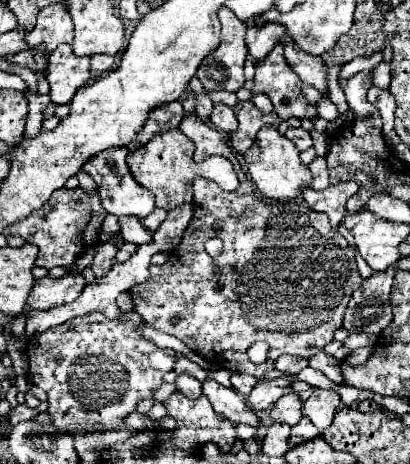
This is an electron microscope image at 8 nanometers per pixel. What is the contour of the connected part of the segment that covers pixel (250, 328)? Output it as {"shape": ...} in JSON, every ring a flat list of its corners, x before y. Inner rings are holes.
{"shape":[[237,190,237,192,235,192,235,194,237,194,237,196,239,196,239,204,237,204,237,202,231,202,231,200,229,200,229,202,227,202,227,204,225,204,225,208,223,208,223,210,221,210,221,206,219,206,219,204,215,204,215,202,213,202,213,200,211,200,211,202,207,202,207,204,203,204,203,206,201,206,201,204,199,204,199,206,197,206,197,204,193,204,193,206,195,206,195,216,193,216,193,220,191,220,191,224,189,224,189,228,187,228,187,232,189,232,189,234,193,234,193,236,195,236,195,234,197,234,197,230,199,230,199,228,201,228,201,230,203,230,203,232,201,232,201,234,203,234,203,236,217,236,217,238,221,238,221,240,223,240,223,244,225,244,225,246,223,246,223,252,221,252,221,254,219,254,219,256,217,256,217,258,211,258,211,256,209,256,209,254,207,254,207,252,197,252,197,250,185,250,185,252,181,252,181,248,183,248,183,246,181,246,181,244,179,244,179,248,177,248,177,250,175,250,175,252,173,252,173,254,169,254,169,256,167,256,167,262,165,262,165,264,161,264,161,266,151,266,151,268,149,268,149,280,147,280,147,282,143,282,143,284,135,284,135,288,131,288,131,292,129,292,129,296,131,296,131,300,133,300,133,310,135,310,135,312,139,312,139,314,141,314,141,316,143,316,143,320,145,320,145,322,147,322,147,324,149,324,149,326,153,326,153,328,155,328,155,330,159,330,159,332,165,332,165,334,171,334,171,336,175,336,175,338,179,338,179,340,181,340,181,342,183,342,183,344,185,344,185,346,187,346,187,348,191,348,191,350,193,350,193,352,197,352,197,354,199,354,199,356,203,356,203,358,205,358,205,360,207,360,207,362,209,362,209,364,213,364,213,366,217,366,217,368,225,368,225,370,229,370,229,372,247,372,247,374,251,374,251,376,257,376,257,378,259,378,259,376,263,376,263,374,265,374,265,372,267,372,267,370,271,370,271,368,273,368,273,362,275,362,275,360,277,360,277,358,279,358,279,356,281,356,281,354,293,354,293,356,301,356,301,358,309,358,309,356,313,356,313,354,317,354,317,352,321,352,321,350,323,350,323,348,325,348,325,344,329,344,329,342,331,342,331,340,333,340,333,332,335,332,335,330,339,330,339,328,341,328,341,324,343,324,343,314,345,314,345,308,347,308,347,302,349,302,349,298,351,298,351,294,353,294,353,290,355,290,355,288,359,288,359,284,361,284,361,282,363,282,363,278,361,278,361,276,359,276,359,272,357,272,357,262,355,262,355,250,353,250,353,248,351,248,351,246,349,246,349,242,347,242,347,240,345,240,345,238,343,238,343,236,341,236,341,234,339,234,339,232,337,232,337,230,333,230,333,228,331,228,331,224,329,224,329,220,327,220,327,216,323,216,323,214,319,214,319,212,311,212,311,210,307,210,307,208,305,208,305,214,303,214,303,218,299,218,299,214,293,214,293,216,291,216,291,214,289,214,289,212,287,212,287,210,285,210,285,212,283,212,283,214,281,214,281,210,277,210,277,206,273,206,273,204,269,204,269,202,261,202,261,200,259,200,259,198,257,198,257,196,255,196,255,194,241,194,241,190],[197,210,209,210,209,212,205,212,205,214,207,214,207,216,199,216,199,212,197,212],[197,218,207,218,207,220,205,220,205,222,207,222,207,224,201,224,201,226,199,226,199,228,197,228],[215,222,219,222,219,224,221,224,221,228,219,228,219,230,213,230,213,224,215,224],[259,340,263,340,263,342,267,342,267,344,269,344,269,354,267,354,267,360,265,360,265,362,263,362,263,364,251,364,251,362,249,362,249,358,247,358,247,354,245,354,245,352,247,352,247,348,249,348,249,346,251,346,251,344,255,344,255,342,259,342]]}

